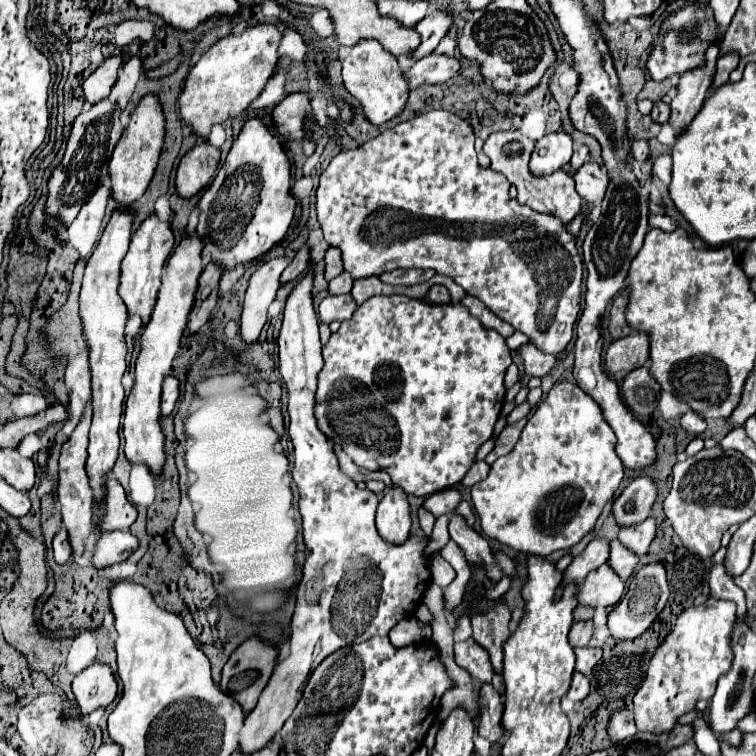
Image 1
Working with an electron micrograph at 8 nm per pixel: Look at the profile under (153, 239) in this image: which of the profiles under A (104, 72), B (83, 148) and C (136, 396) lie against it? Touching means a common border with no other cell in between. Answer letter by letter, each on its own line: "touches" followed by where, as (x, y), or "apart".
A: apart
B: apart
C: touches (159, 287)

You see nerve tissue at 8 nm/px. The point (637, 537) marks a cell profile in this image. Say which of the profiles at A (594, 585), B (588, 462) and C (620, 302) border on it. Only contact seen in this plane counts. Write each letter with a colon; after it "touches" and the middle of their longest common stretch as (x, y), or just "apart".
A: apart
B: apart
C: apart

